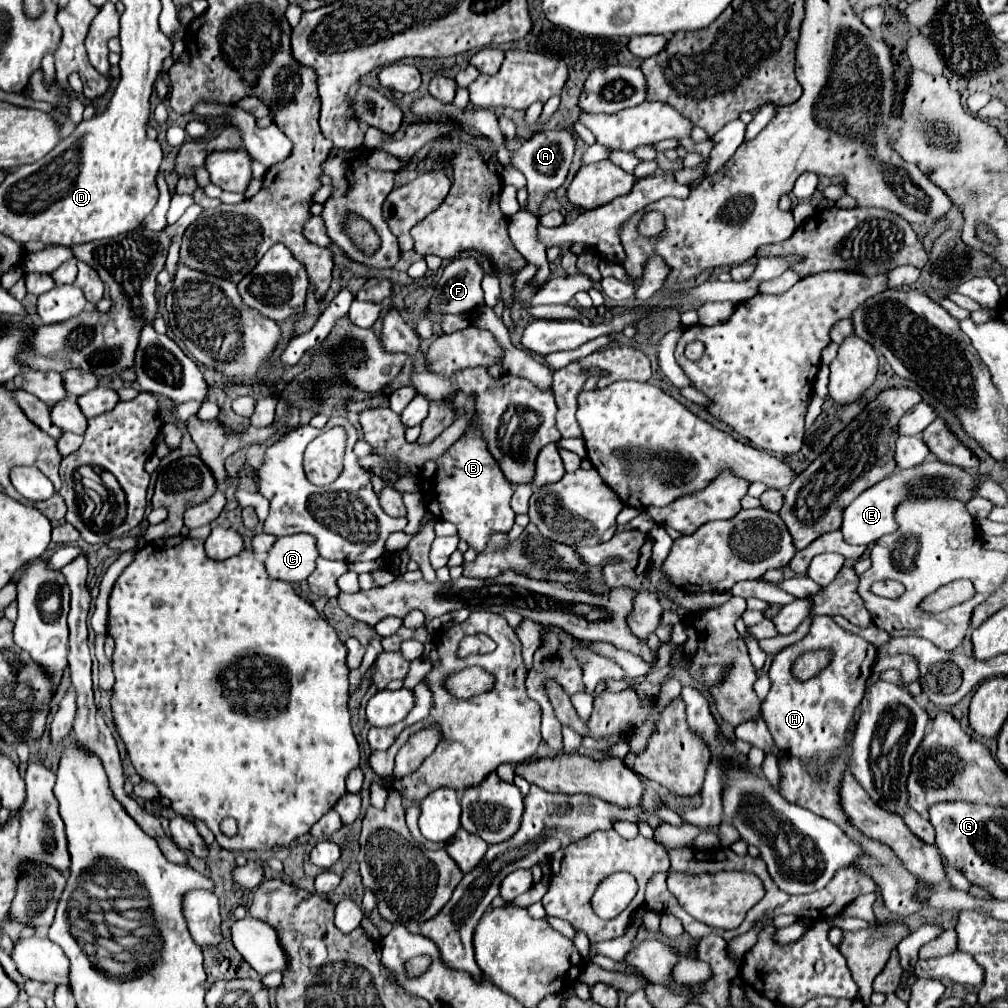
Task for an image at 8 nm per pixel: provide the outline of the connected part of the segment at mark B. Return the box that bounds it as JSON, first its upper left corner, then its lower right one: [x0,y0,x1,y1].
[418,412,516,552]

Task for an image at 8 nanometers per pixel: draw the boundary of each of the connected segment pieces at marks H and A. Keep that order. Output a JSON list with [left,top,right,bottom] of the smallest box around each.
[[762,616,878,778],[498,124,576,216]]

